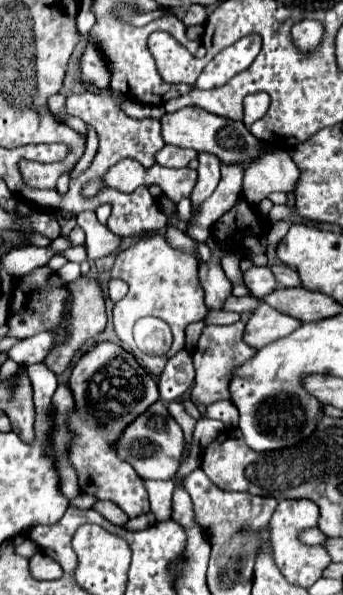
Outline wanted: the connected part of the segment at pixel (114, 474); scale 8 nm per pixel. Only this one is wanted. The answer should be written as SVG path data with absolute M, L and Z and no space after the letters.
M97 343L75 365L69 389L75 399L75 409L67 417L67 427L73 433L69 443L69 461L75 467L79 487L95 499L107 499L119 505L129 519L149 513L149 497L143 479L135 469L121 461L115 453L117 439L129 423L145 413L157 399L155 379L127 351L115 351L115 343Z

